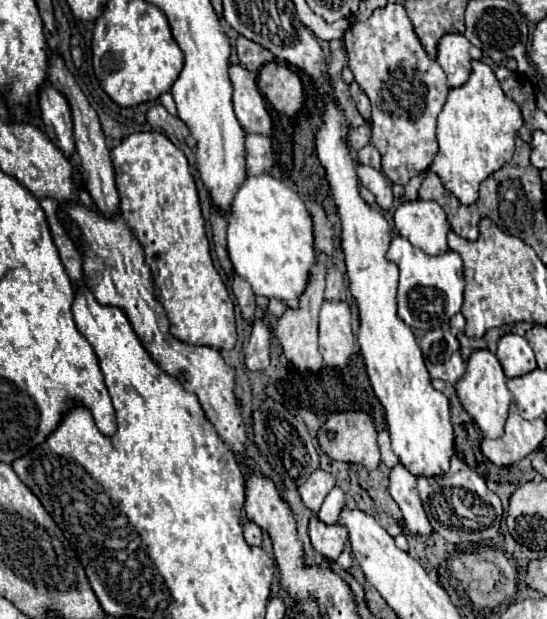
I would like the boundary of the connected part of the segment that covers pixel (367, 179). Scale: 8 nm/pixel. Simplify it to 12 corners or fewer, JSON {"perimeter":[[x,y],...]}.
{"perimeter":[[356,165],[360,183],[368,187],[376,205],[390,211],[392,181],[384,173]]}

